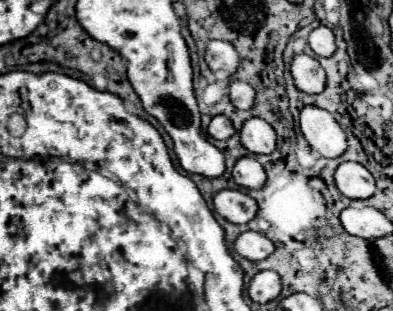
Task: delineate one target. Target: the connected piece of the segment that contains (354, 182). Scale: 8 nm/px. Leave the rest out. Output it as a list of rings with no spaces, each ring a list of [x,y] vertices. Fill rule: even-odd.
[[[342,162],[334,174],[338,190],[348,198],[366,200],[376,192],[374,176],[358,162]]]

